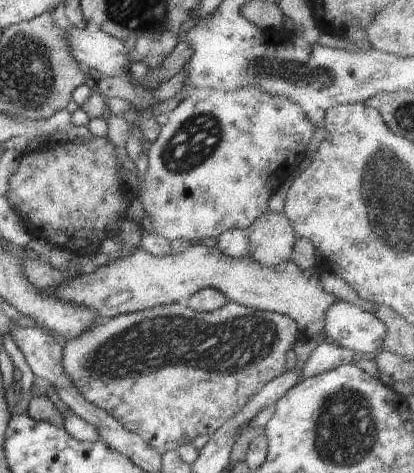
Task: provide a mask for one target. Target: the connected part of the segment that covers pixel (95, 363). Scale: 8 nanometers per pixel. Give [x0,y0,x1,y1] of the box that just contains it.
[61,302,302,456]

